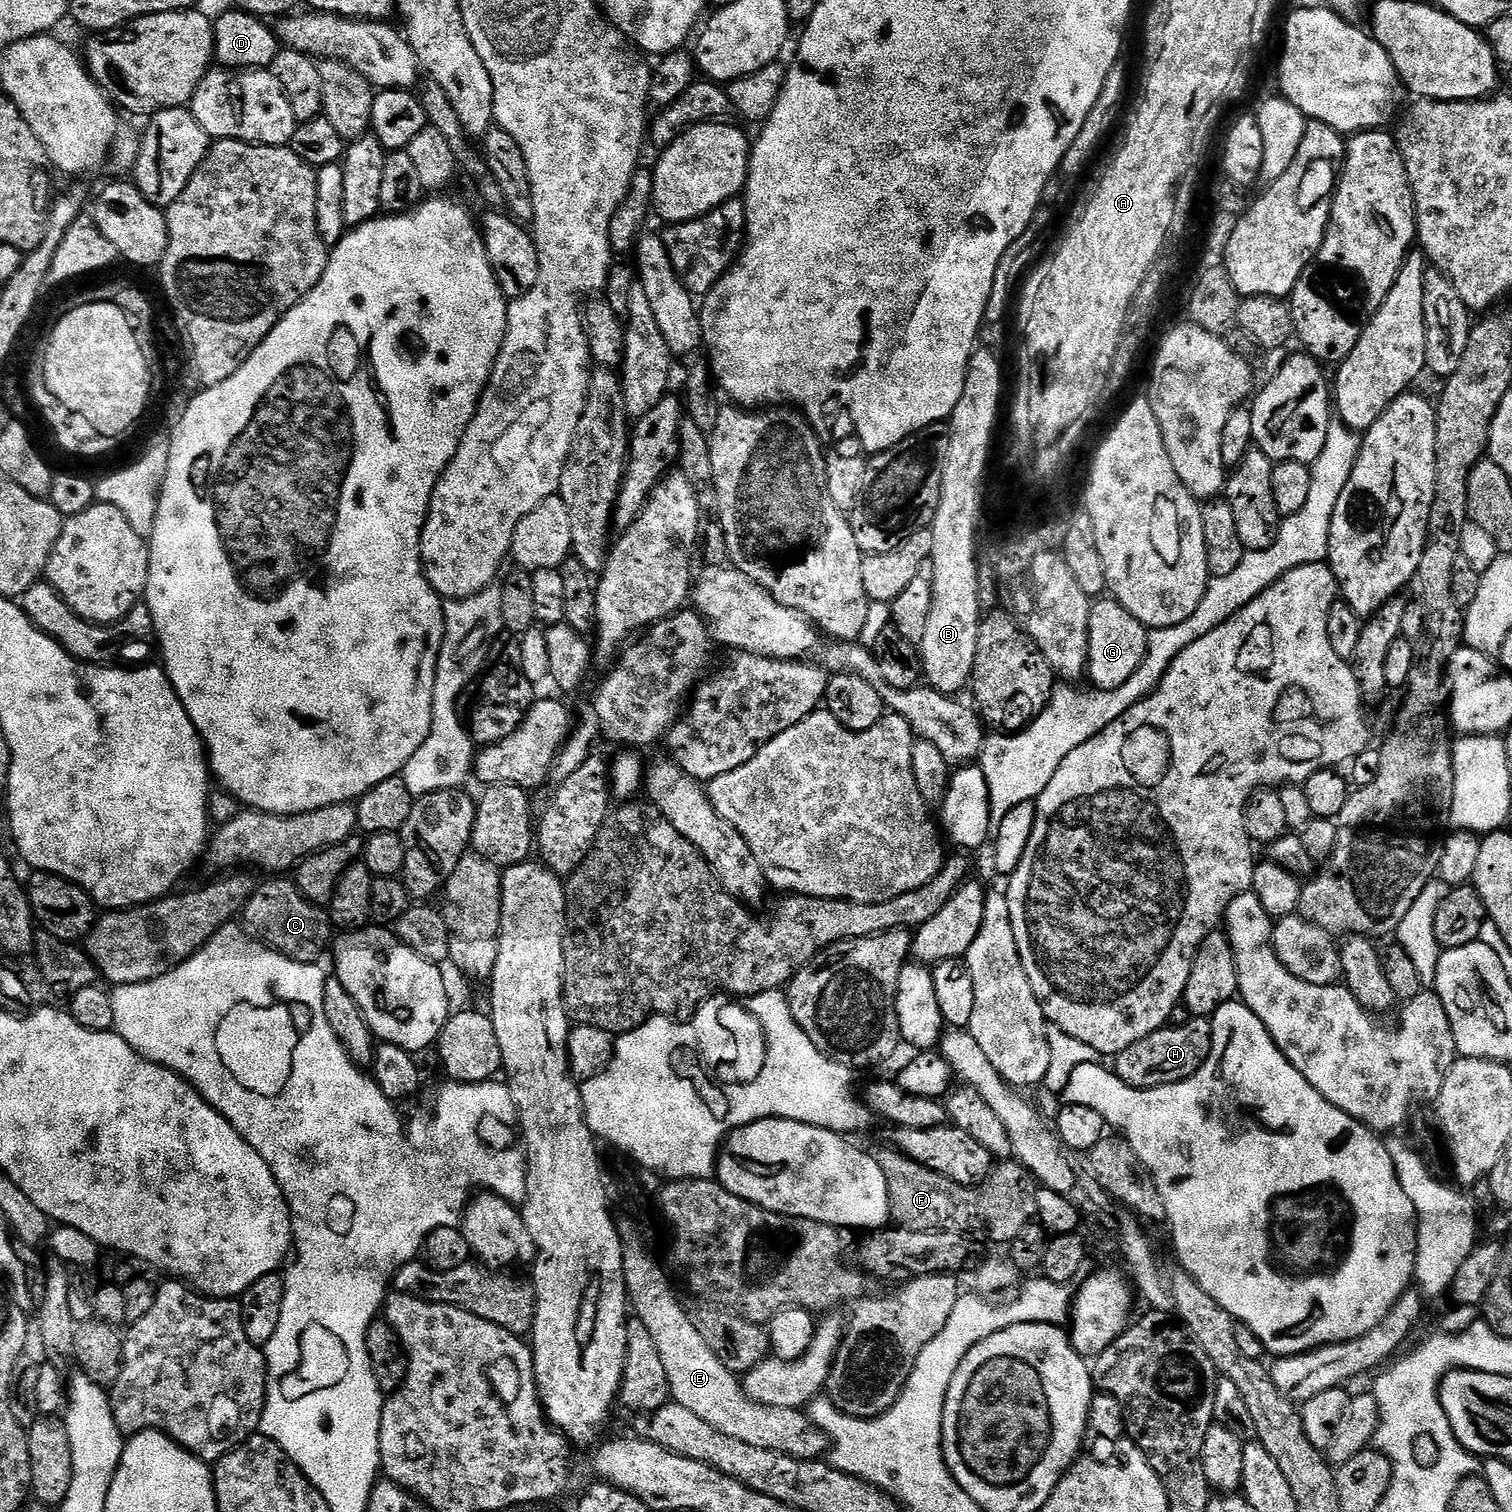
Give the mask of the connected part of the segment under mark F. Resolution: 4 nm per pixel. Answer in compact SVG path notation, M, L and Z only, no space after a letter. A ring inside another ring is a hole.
M891 1146L877 1151L875 1158L886 1176L891 1223L908 1231L956 1232L968 1238L977 1236L980 1240L1007 1245L1022 1231L1022 1226L1037 1219L1038 1181L1019 1162L997 1163L981 1184L971 1188L942 1178L942 1174L914 1162Z

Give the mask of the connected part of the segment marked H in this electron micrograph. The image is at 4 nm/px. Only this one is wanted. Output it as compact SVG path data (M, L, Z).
M1192 1016L1185 1024L1173 1023L1159 1028L1146 1038L1126 1046L1114 1057L1114 1071L1131 1088L1161 1088L1190 1078L1206 1062L1212 1049L1212 1022L1203 1016Z

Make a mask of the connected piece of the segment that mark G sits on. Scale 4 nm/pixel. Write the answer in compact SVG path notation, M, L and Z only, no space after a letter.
M1111 598L1092 600L1090 610L1090 628L1088 634L1088 670L1087 679L1092 679L1091 687L1097 692L1113 692L1118 690L1134 675L1134 670L1142 666L1142 658L1146 658L1149 629L1144 627L1126 606L1122 606Z

